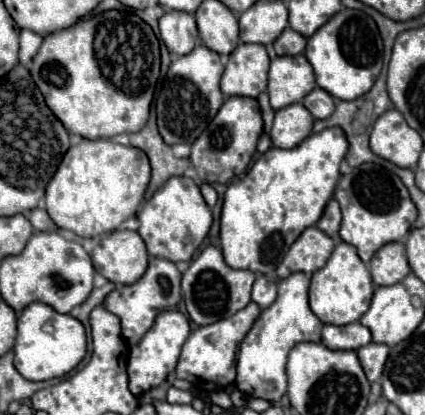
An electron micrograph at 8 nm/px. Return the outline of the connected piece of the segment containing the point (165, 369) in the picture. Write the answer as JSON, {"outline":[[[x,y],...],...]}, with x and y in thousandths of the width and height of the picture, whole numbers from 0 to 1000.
{"outline":[[[395,747],[381,752],[362,786],[344,800],[344,810],[329,819],[329,829],[306,839],[306,863],[301,863],[301,916],[306,916],[306,945],[315,954],[329,954],[367,930],[376,930],[395,901],[409,896],[419,863],[424,863],[424,843],[433,819],[447,805],[447,776],[428,752],[414,747]]]}

